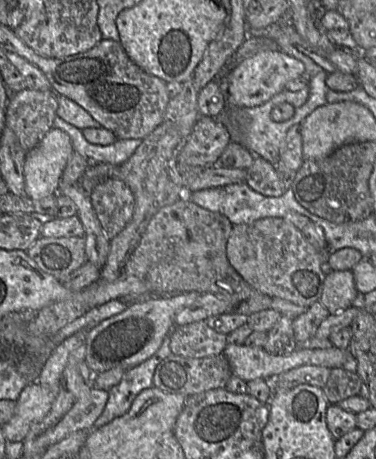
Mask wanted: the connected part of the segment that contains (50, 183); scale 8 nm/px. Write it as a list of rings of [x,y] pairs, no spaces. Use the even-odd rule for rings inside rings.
[[[59,128],[49,130],[40,143],[26,152],[27,196],[37,200],[58,193],[64,169],[74,152],[70,136]]]

